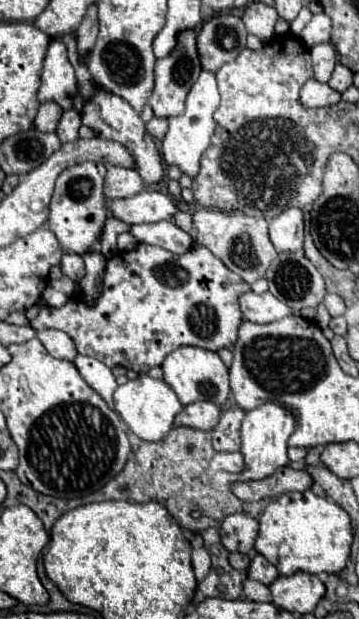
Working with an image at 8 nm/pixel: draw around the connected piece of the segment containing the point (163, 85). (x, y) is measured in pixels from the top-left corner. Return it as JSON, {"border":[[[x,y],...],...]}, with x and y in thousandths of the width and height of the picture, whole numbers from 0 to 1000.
{"border":[[[524,45],[496,55],[496,68],[490,68],[485,81],[474,84],[474,90],[435,97],[429,145],[418,152],[418,171],[423,171],[429,184],[457,187],[457,191],[479,191],[479,187],[496,187],[501,181],[513,181],[518,152],[524,152],[529,139],[552,129],[557,116],[563,116],[563,107],[557,107],[552,78],[546,78],[546,52],[540,52],[540,45]]]}

